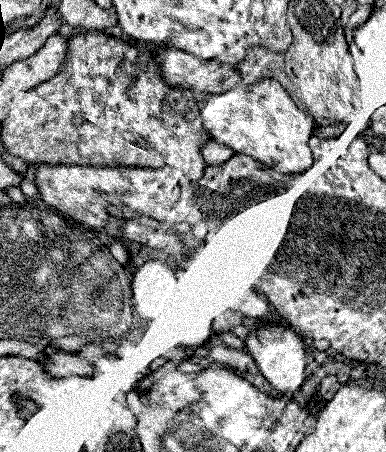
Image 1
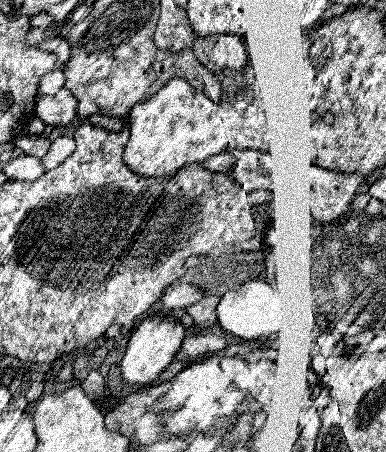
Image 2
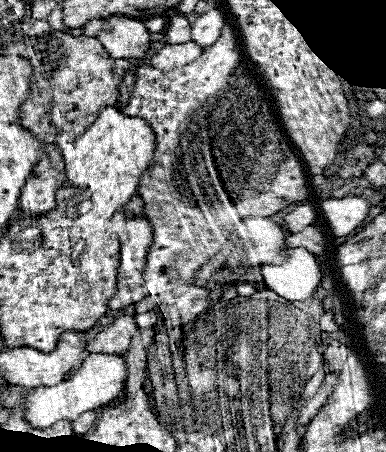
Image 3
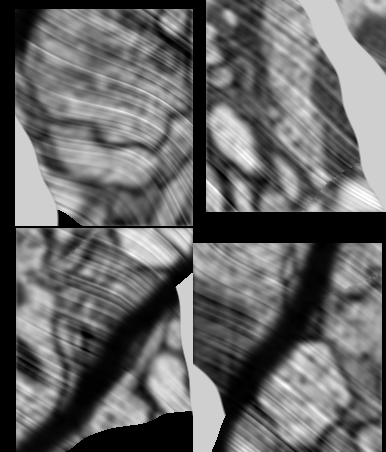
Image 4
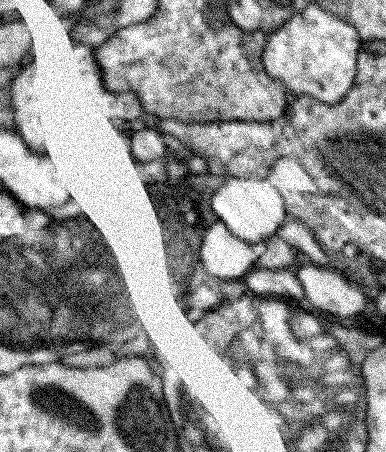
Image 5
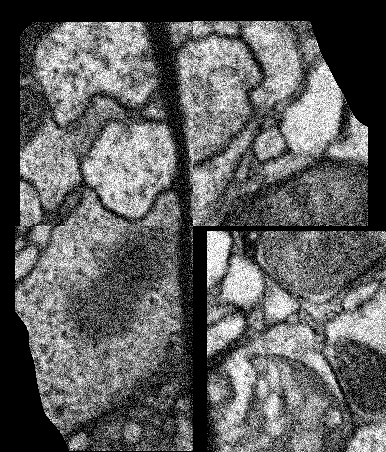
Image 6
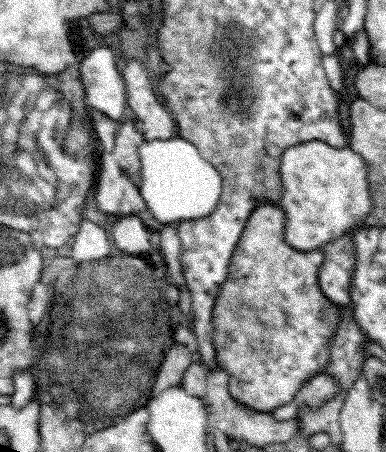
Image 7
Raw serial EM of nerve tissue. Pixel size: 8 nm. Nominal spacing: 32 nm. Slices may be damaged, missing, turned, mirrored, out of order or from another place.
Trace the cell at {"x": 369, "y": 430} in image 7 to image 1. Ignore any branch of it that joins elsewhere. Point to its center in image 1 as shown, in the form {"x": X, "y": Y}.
{"x": 76, "y": 10}

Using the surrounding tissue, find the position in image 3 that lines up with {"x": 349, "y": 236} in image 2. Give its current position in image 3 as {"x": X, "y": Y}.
{"x": 214, "y": 333}

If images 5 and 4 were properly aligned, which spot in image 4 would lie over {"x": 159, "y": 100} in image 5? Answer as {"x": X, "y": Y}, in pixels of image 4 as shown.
{"x": 64, "y": 105}

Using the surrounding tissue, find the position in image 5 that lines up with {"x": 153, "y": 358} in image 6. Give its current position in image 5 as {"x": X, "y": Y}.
{"x": 380, "y": 248}

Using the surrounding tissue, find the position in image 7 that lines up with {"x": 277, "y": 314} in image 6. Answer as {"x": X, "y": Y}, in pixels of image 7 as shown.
{"x": 85, "y": 235}

